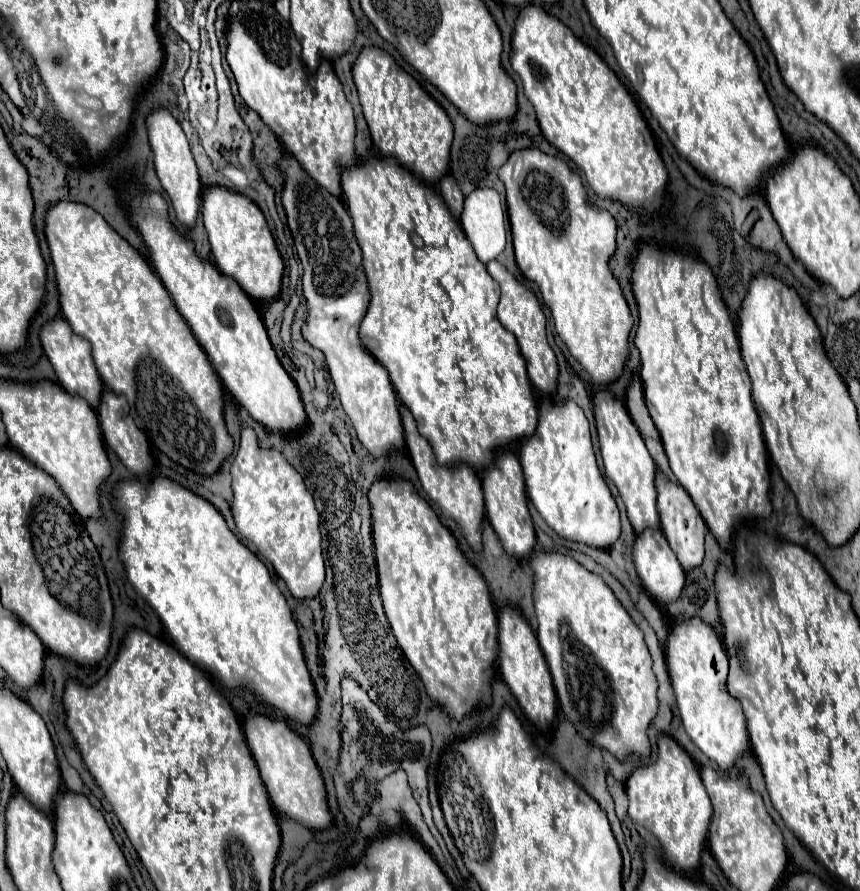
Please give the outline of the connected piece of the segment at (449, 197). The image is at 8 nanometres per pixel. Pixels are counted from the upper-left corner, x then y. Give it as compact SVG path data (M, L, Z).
M449 174L441 178L441 196L443 196L447 208L451 210L451 214L459 220L461 208L463 208L463 194L461 194L457 182L453 180L453 176L449 176Z

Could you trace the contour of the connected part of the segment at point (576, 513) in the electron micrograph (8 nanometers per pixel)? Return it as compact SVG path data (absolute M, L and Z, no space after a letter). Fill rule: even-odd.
M551 400L541 402L537 430L523 442L519 460L529 500L555 534L595 548L609 548L619 538L619 510L599 472L589 422L573 400L563 404L553 404Z

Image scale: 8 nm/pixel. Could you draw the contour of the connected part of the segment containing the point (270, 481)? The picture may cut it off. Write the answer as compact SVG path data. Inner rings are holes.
M243 428L241 444L231 464L231 476L235 494L231 510L237 532L259 548L295 598L317 596L325 580L319 512L301 474L279 450L261 450L255 432Z

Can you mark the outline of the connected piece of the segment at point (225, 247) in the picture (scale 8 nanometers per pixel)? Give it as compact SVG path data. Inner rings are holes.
M213 186L203 198L201 212L209 234L215 266L225 276L231 276L251 298L273 300L281 290L283 258L275 246L275 240L259 206L239 192Z

